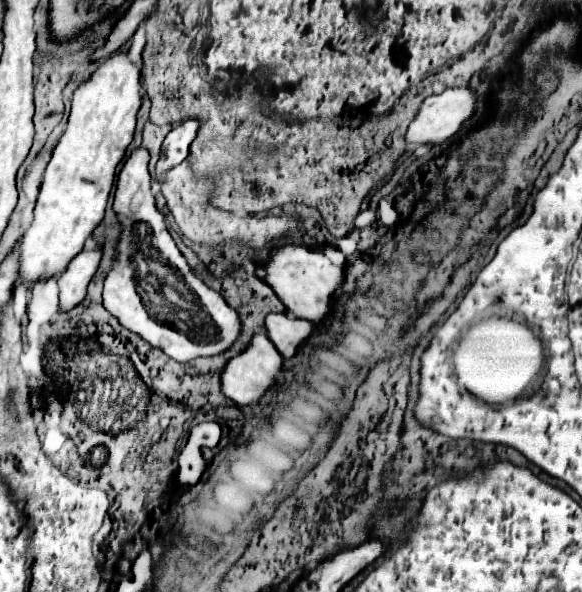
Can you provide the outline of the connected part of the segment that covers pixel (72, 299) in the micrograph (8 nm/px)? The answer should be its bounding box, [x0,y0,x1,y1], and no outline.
[59,247,101,311]

